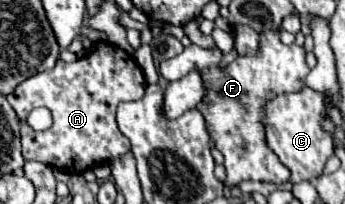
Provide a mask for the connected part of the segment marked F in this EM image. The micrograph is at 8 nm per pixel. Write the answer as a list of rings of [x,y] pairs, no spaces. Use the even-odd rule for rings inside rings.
[[[276,29],[260,33],[260,43],[256,55],[240,55],[226,67],[220,67],[222,51],[218,47],[204,49],[198,45],[186,47],[174,59],[160,63],[160,73],[168,81],[178,81],[190,71],[198,71],[204,81],[206,97],[202,99],[198,111],[206,119],[208,135],[214,147],[224,155],[226,183],[230,187],[240,181],[266,181],[266,183],[286,183],[290,181],[290,171],[280,163],[274,151],[266,145],[264,131],[264,105],[280,93],[296,93],[306,87],[308,65],[304,61],[306,53],[298,45],[284,45]],[[212,93],[212,95],[210,95]]]

